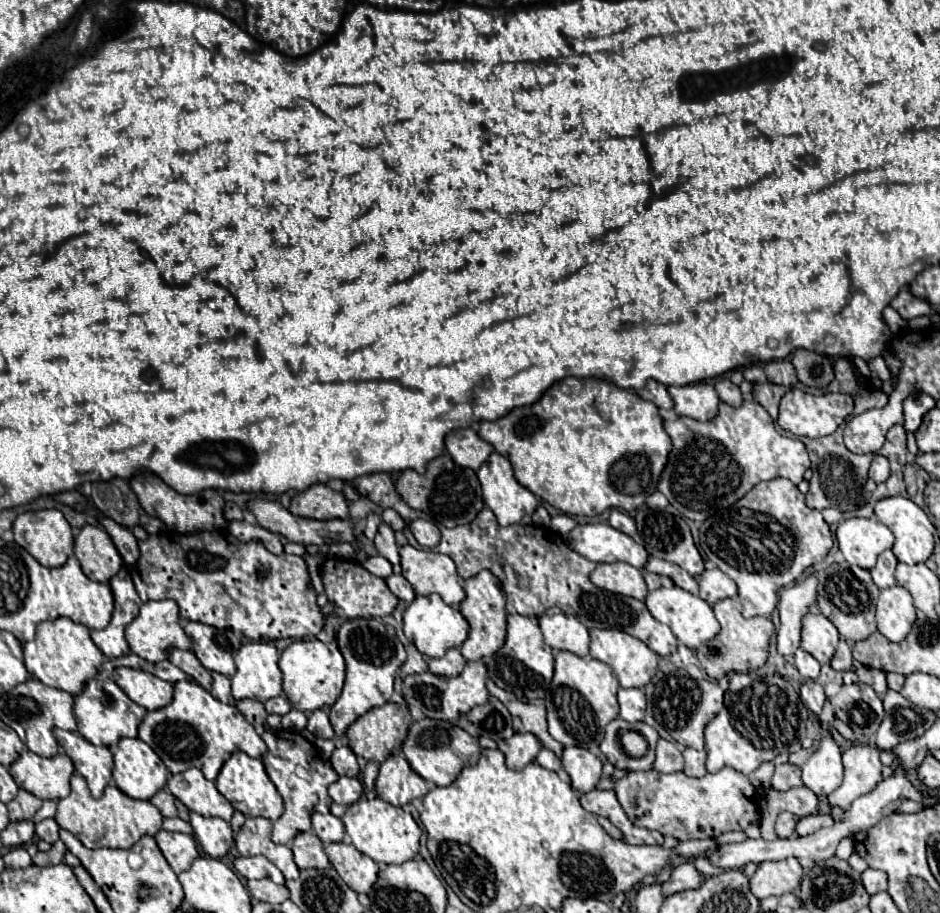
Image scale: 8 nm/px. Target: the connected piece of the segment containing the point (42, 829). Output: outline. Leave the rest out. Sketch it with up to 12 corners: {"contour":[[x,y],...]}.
{"contour":[[43,819],[35,825],[35,835],[47,843],[59,839],[55,819]]}

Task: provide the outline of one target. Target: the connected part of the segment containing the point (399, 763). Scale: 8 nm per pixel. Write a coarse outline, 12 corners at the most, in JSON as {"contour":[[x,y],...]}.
{"contour":[[401,753],[381,763],[375,791],[403,807],[429,785]]}

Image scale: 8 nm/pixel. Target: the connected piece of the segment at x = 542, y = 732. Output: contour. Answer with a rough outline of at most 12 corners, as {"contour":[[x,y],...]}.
{"contour":[[487,689],[509,709],[515,733],[533,733],[545,749],[561,757],[563,745],[547,731],[545,703],[521,701],[499,689]]}

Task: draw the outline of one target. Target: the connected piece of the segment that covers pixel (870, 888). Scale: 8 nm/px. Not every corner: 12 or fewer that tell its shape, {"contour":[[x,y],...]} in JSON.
{"contour":[[865,869],[861,873],[863,887],[869,895],[887,889],[883,871]]}

